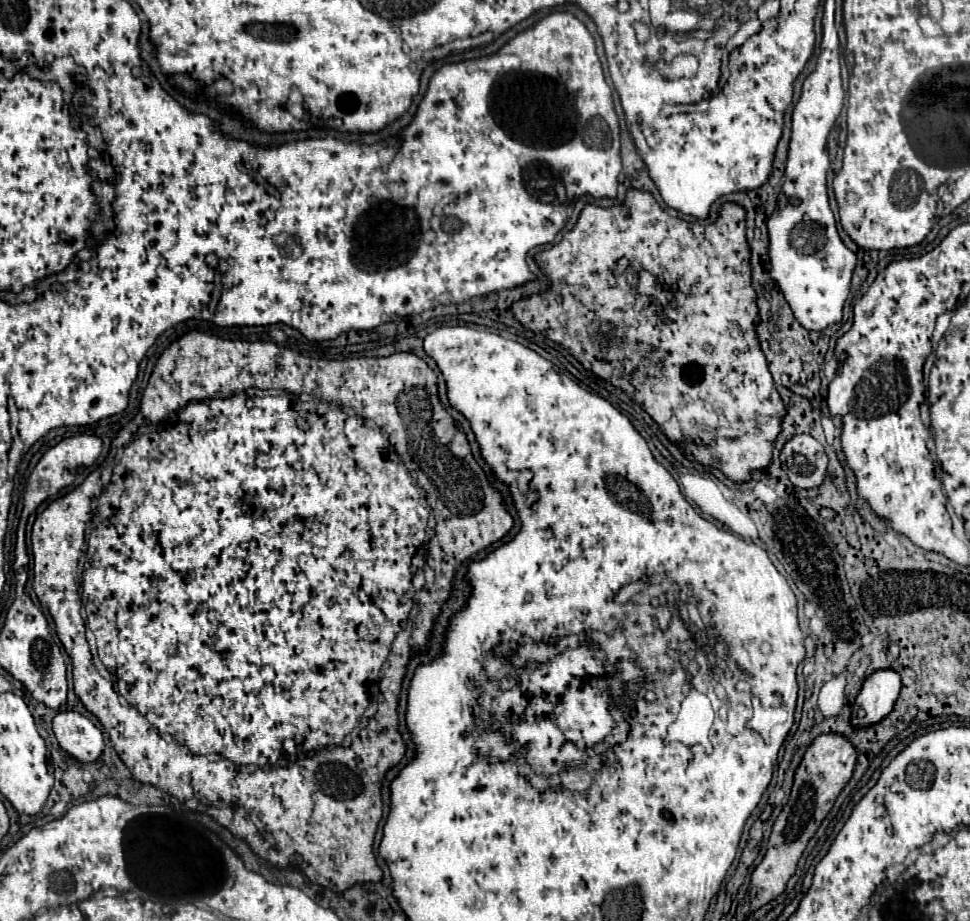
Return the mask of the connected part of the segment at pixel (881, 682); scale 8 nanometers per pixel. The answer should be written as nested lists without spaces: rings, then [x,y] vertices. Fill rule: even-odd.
[[[881,668],[869,674],[853,702],[853,716],[851,720],[857,726],[869,726],[883,720],[891,710],[901,690],[901,678],[891,668]],[[857,712],[865,712],[863,718]]]

